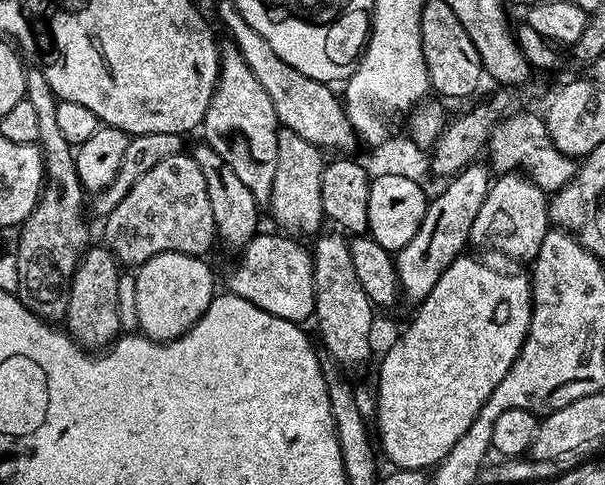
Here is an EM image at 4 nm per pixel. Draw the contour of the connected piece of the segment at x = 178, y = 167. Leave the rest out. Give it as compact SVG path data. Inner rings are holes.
M190 153L168 157L168 161L160 161L160 165L155 165L150 172L144 173L144 177L140 177L140 181L136 181L136 185L132 185L132 189L128 189L128 193L124 193L124 201L120 201L120 205L116 205L116 209L112 209L112 213L105 216L104 223L106 223L105 246L109 247L110 251L118 258L119 264L126 269L141 267L144 261L156 257L156 253L188 253L189 255L206 257L209 256L210 246L216 243L216 228L212 217L212 205L208 202L208 185L204 185L204 173L200 173L200 165L196 165L193 154Z

